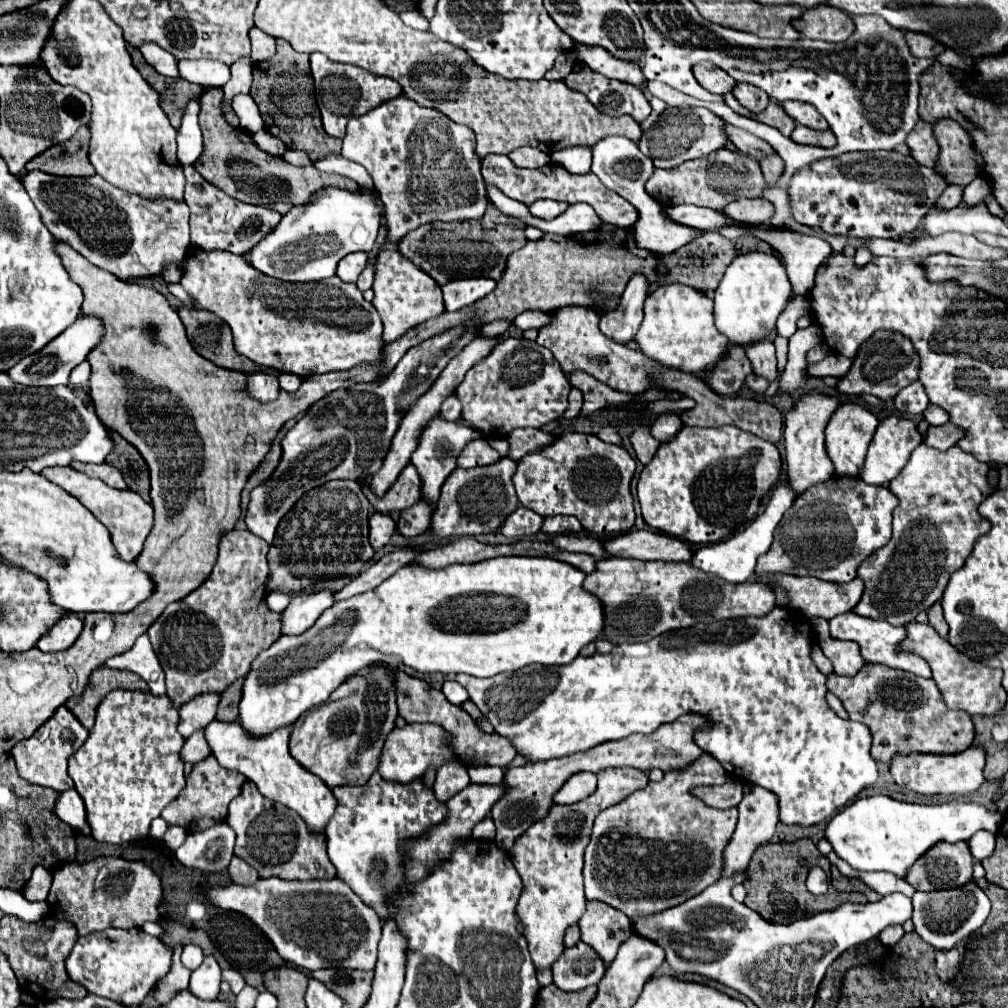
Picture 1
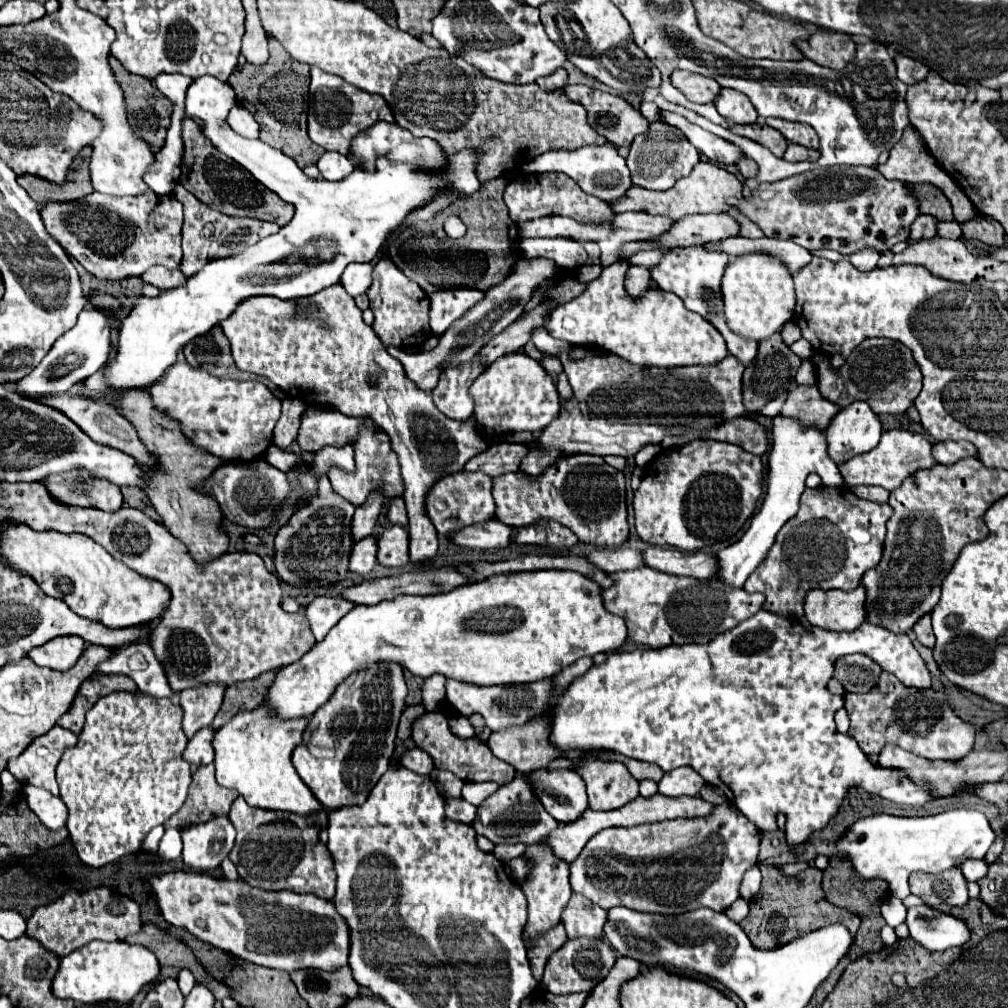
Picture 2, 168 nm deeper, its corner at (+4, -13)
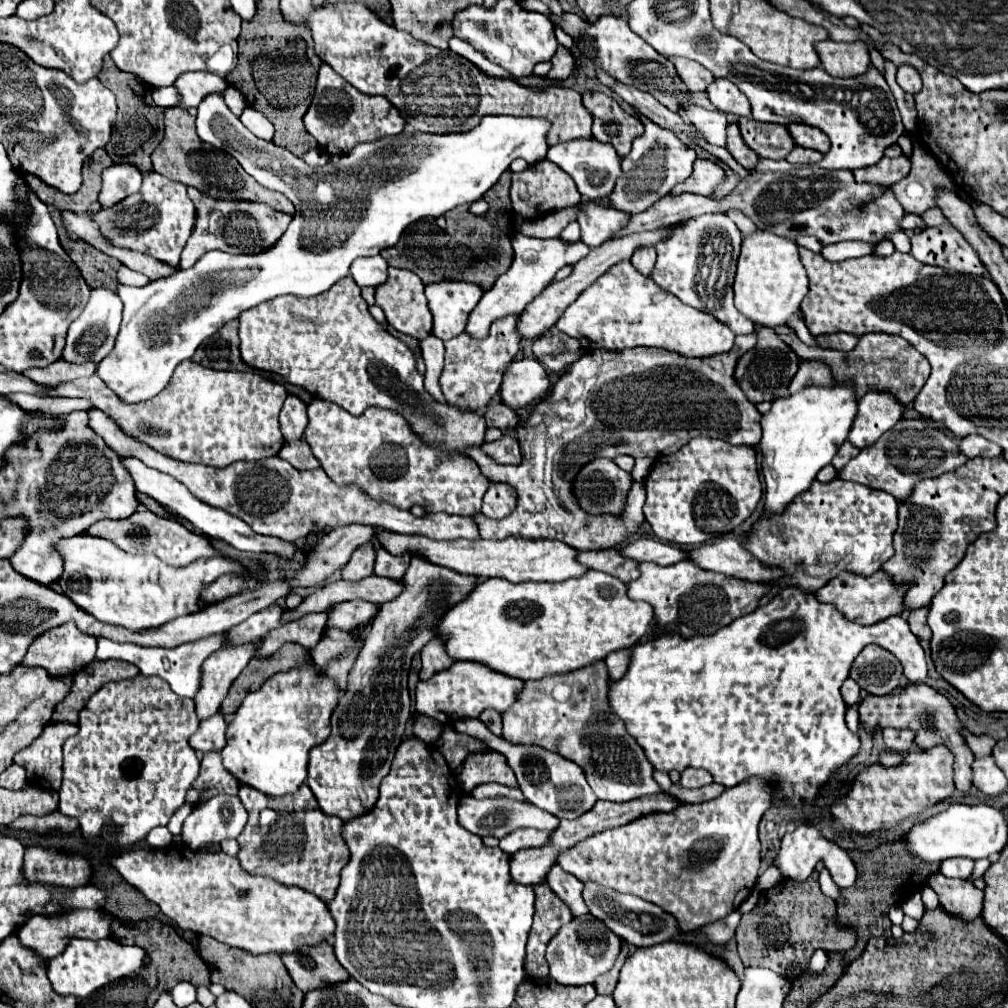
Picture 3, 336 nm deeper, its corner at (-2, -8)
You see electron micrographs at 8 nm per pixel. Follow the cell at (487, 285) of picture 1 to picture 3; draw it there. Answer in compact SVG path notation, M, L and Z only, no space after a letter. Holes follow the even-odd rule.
M441 280L425 286L425 296L429 300L429 310L433 314L431 334L447 342L465 330L471 310L483 296L477 284Z

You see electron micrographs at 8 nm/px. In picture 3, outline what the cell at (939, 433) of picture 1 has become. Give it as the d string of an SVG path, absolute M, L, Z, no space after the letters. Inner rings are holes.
M965 436L961 440L961 450L967 454L967 458L977 458L977 456L1001 456L1003 448L995 442L985 440L983 436Z

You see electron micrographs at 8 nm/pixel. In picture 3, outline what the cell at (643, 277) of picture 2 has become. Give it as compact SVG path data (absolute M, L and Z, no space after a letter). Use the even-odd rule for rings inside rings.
M637 248L631 256L631 262L643 276L651 276L655 264L655 248Z

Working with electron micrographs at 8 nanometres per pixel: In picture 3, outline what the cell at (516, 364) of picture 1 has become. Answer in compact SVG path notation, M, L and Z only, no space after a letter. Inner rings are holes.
M513 360L501 382L501 400L513 410L533 408L547 396L549 386L547 372L537 360Z

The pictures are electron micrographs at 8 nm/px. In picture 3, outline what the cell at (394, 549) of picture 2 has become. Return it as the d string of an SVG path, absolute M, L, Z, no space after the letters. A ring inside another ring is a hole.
M375 550L375 552L377 552L375 576L383 576L383 578L391 578L391 580L401 580L411 558L407 558L407 556L391 558L391 554L387 554L387 550Z

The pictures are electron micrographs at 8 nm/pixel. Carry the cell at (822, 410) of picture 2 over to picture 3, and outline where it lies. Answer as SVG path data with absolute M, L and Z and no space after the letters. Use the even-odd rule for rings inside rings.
M801 360L799 370L789 384L789 392L799 392L809 384L829 384L833 380L831 368L825 362L817 360Z

